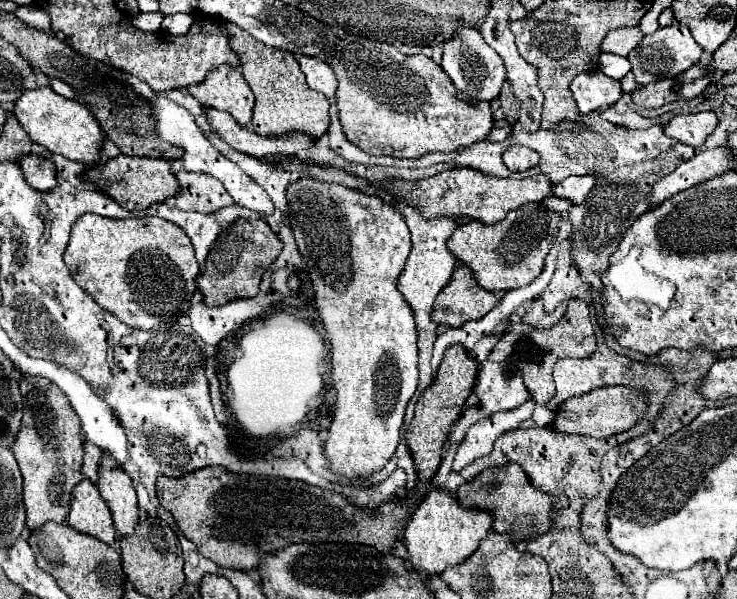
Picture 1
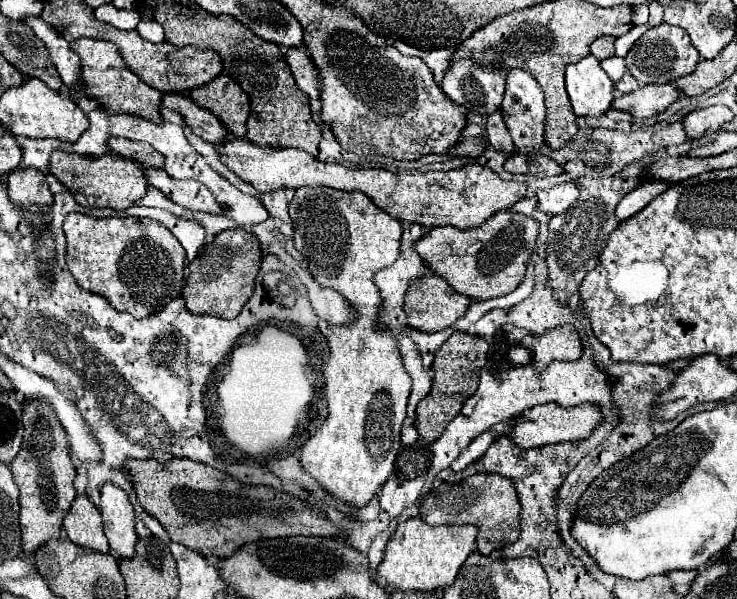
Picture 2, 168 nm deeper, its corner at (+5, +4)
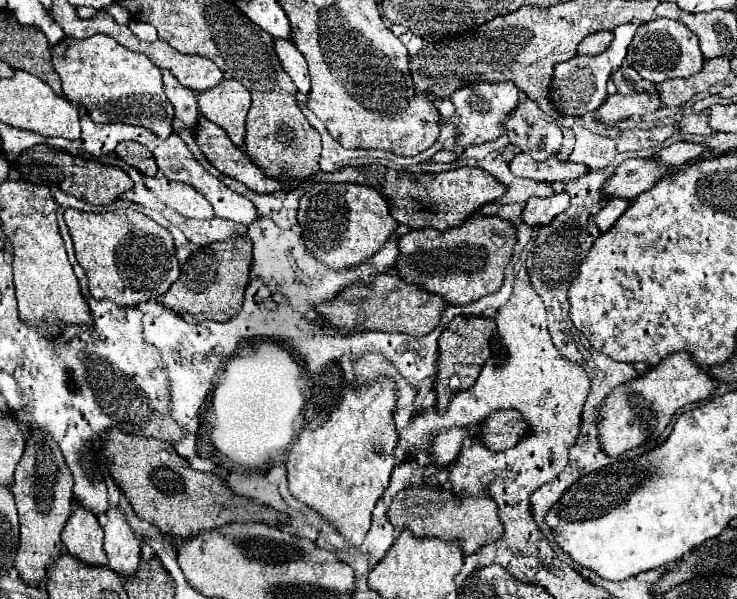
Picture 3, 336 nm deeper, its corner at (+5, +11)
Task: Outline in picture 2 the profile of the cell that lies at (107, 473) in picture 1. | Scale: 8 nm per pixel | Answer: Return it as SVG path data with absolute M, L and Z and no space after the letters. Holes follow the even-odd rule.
M105 483L101 487L101 515L105 535L109 539L111 551L121 557L135 555L135 511L129 495L115 483Z

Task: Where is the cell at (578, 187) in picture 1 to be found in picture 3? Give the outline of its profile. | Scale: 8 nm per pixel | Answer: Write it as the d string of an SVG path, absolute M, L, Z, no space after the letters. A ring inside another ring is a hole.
M565 192L553 194L549 198L531 198L523 208L521 220L529 226L547 226L555 216L569 208L569 196Z

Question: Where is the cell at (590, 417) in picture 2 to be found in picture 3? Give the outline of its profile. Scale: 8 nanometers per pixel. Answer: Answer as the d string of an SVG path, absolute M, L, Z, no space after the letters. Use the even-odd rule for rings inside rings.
M499 410L491 412L483 420L477 436L485 448L501 452L515 446L525 436L525 432L527 424L517 410Z

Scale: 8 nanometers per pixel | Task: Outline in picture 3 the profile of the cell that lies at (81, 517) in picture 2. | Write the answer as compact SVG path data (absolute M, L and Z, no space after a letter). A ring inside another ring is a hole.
M77 506L61 532L61 544L77 560L89 566L107 566L107 556L103 552L103 528L97 516L85 512Z

